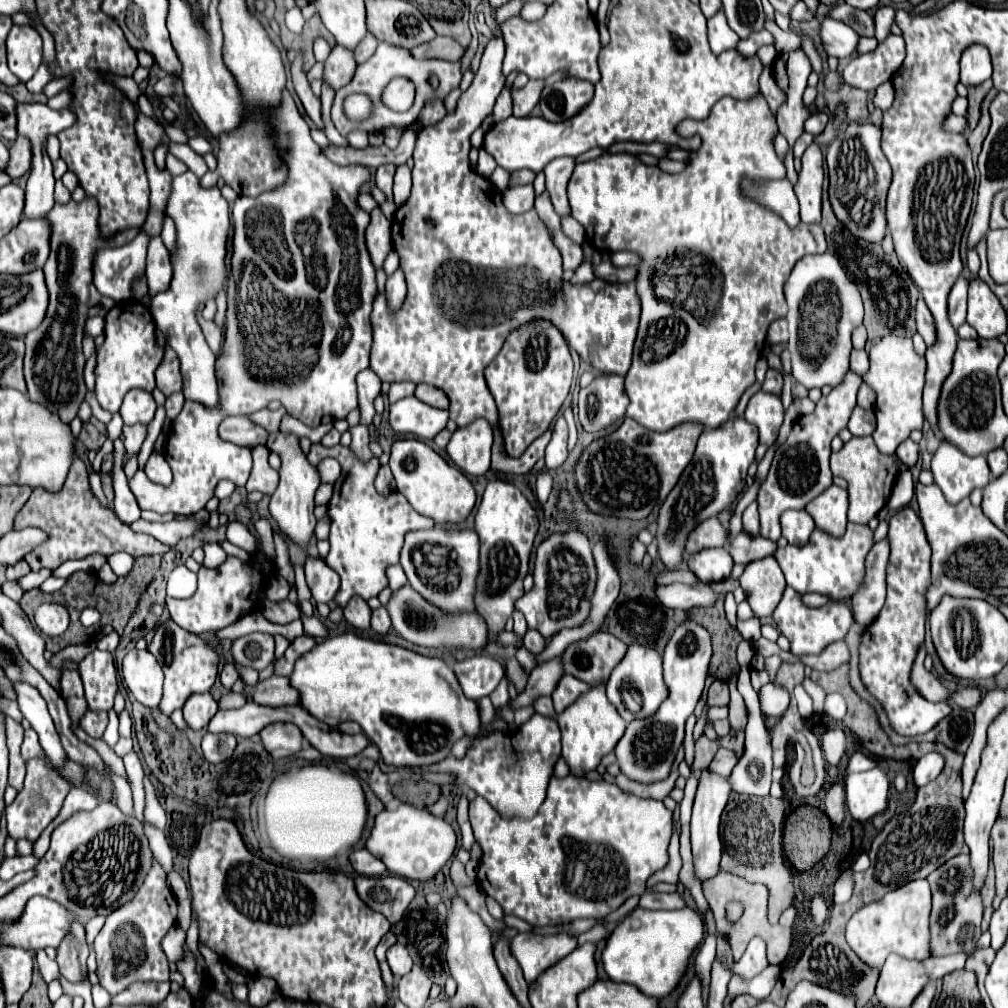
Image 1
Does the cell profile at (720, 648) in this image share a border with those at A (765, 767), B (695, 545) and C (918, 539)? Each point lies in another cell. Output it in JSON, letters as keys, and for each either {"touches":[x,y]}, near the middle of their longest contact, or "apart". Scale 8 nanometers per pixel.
{"A":{"touches":[736,658]},"B":"apart","C":"apart"}

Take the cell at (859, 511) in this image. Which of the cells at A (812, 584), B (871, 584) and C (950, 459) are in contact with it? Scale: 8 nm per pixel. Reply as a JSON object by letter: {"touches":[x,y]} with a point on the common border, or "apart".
{"A":{"touches":[857,523]},"B":"apart","C":"apart"}

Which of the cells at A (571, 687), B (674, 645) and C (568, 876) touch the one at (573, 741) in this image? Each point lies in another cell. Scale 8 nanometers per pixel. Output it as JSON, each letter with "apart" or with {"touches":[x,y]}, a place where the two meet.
{"A":{"touches":[575,701]},"B":{"touches":[620,738]},"C":{"touches":[577,776]}}

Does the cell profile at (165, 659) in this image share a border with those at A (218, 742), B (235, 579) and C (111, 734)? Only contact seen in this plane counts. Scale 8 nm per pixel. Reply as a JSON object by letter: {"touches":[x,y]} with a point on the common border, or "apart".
{"A":"apart","B":{"touches":[183,627]},"C":"apart"}

